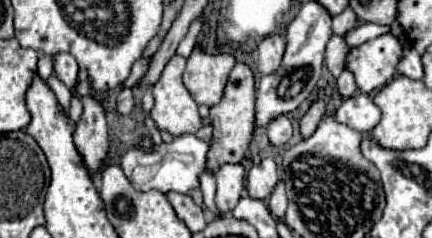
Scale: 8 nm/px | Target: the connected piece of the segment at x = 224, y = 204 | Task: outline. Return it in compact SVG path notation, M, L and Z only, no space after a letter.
M223 165L217 175L217 195L215 195L215 205L217 209L225 215L235 209L235 205L241 199L241 189L245 185L245 169L243 165Z

